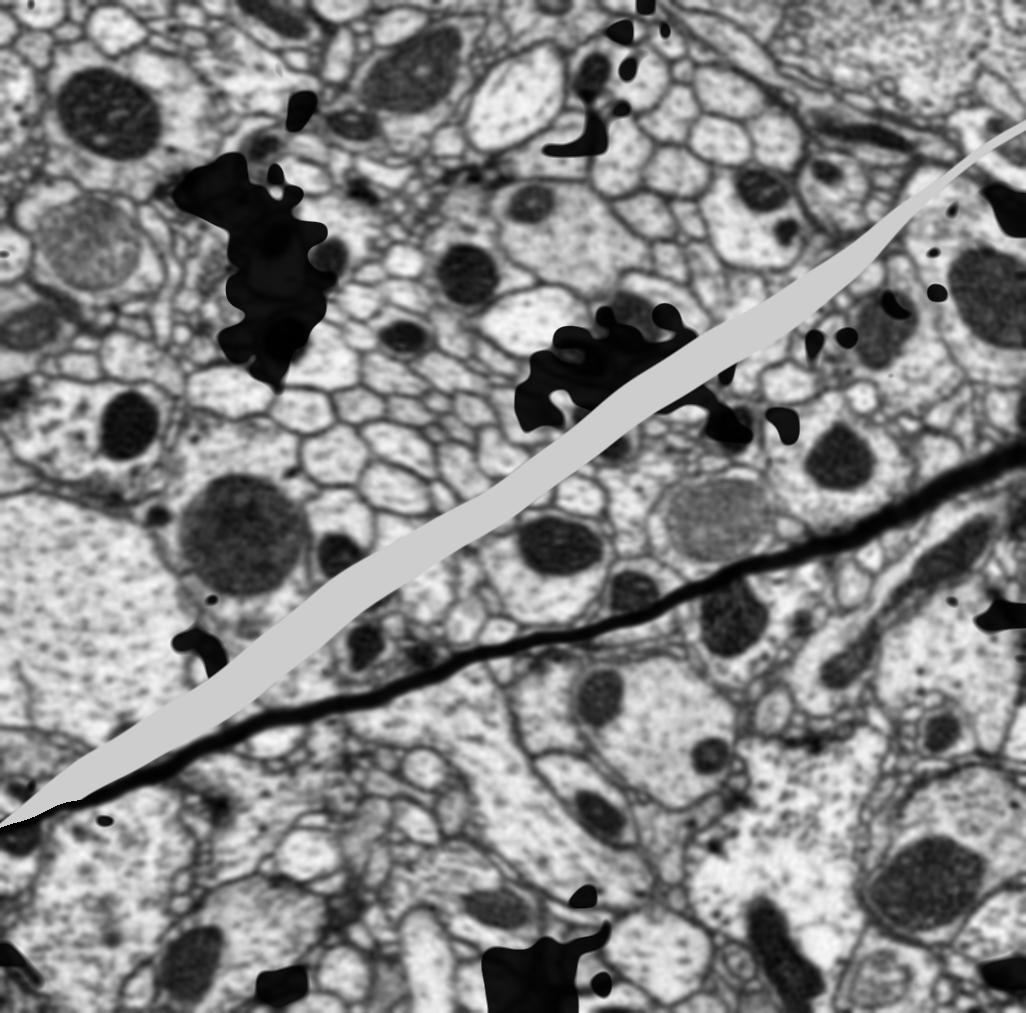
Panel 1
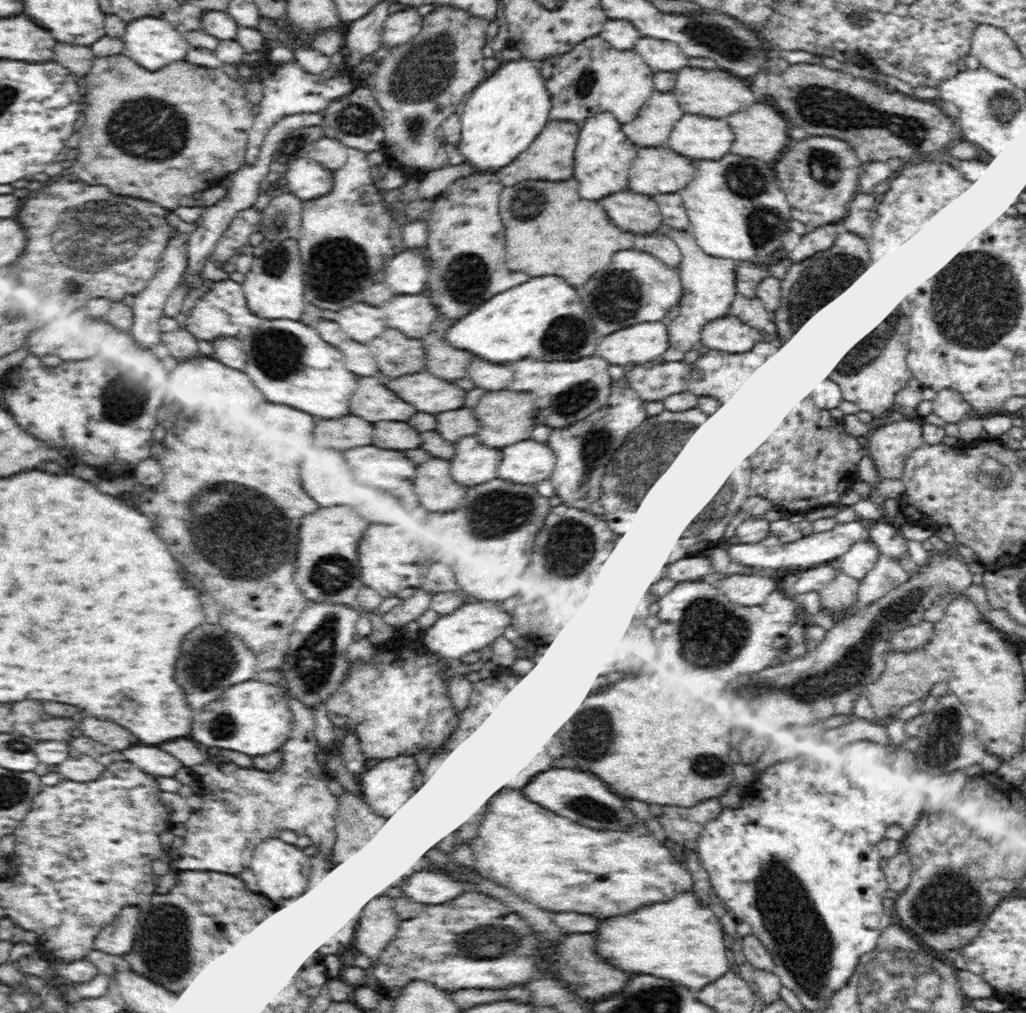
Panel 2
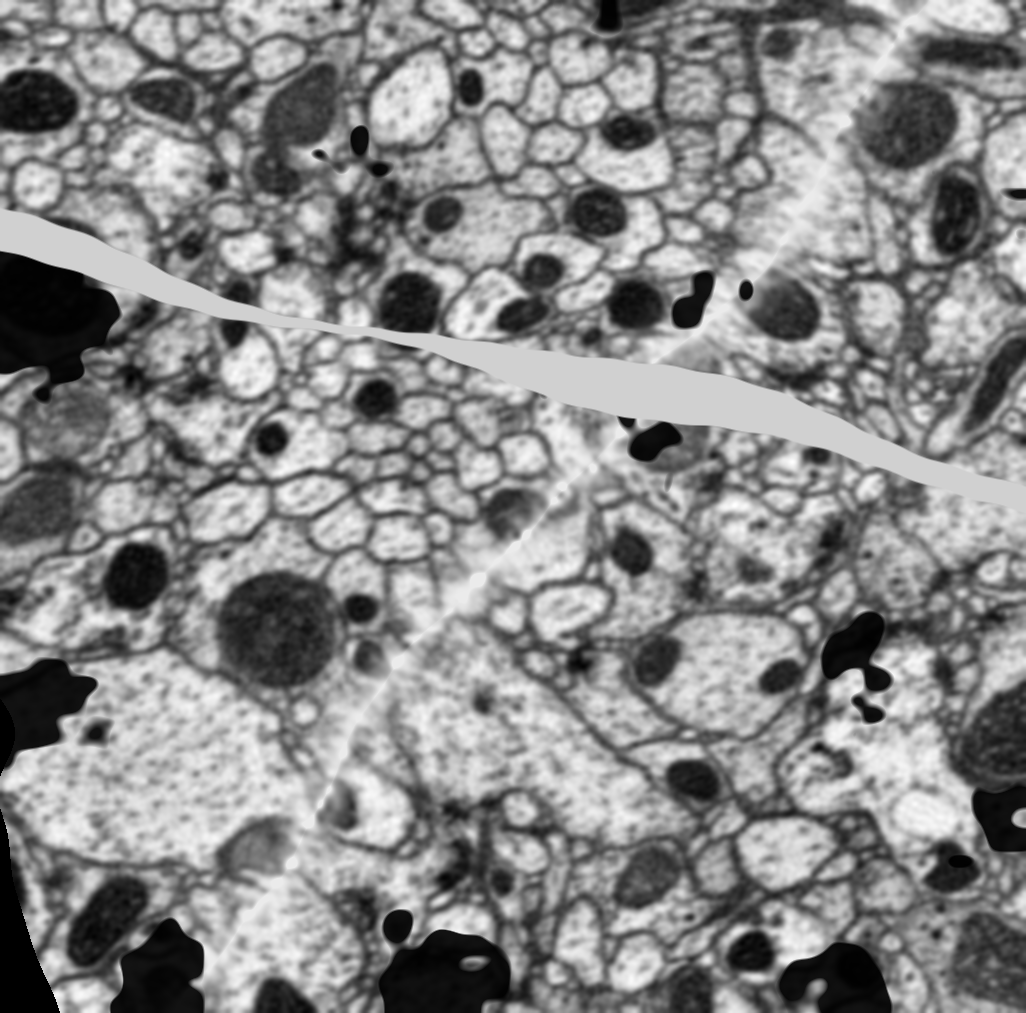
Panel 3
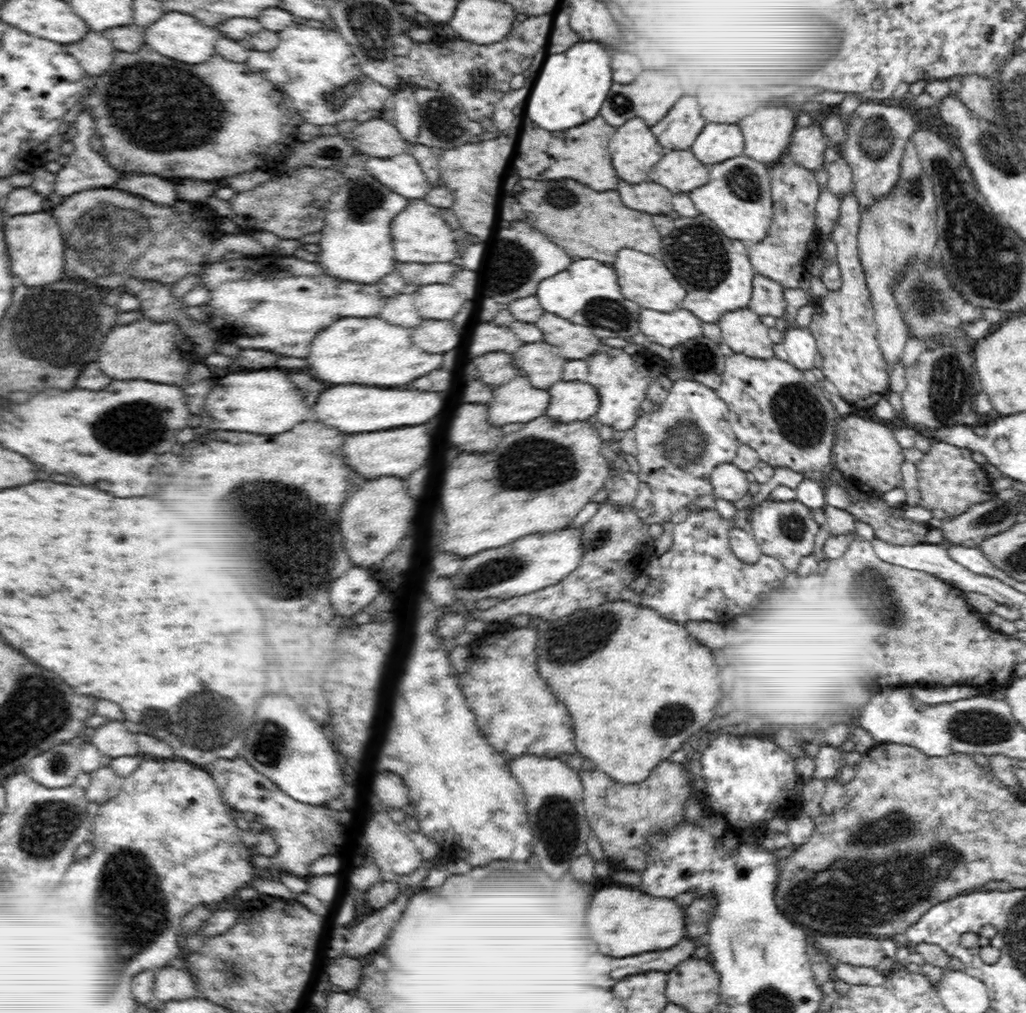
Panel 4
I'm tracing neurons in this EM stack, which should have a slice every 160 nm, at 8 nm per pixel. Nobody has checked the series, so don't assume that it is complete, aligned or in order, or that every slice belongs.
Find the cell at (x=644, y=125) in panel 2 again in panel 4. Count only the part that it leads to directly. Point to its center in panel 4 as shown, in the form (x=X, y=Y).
(x=679, y=130)

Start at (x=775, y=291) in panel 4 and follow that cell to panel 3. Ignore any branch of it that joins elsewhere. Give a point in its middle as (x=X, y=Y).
(x=684, y=230)

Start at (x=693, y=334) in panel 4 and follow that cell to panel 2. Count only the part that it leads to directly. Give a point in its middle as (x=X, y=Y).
(x=639, y=343)

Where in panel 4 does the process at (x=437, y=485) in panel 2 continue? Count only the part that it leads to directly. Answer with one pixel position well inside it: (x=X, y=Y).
(x=463, y=423)

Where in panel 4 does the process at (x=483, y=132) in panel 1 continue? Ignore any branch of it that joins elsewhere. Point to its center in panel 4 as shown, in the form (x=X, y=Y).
(x=566, y=92)

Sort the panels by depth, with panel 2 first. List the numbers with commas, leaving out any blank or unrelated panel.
2, 1, 3, 4

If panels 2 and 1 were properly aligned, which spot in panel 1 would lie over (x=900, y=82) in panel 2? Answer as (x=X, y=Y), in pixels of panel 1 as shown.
(x=895, y=106)

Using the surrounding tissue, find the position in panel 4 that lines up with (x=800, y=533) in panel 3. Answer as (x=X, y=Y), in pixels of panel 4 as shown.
(x=747, y=585)

